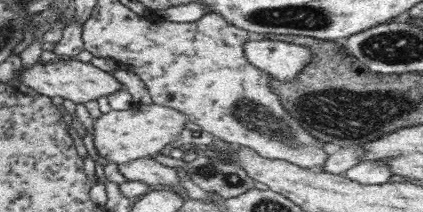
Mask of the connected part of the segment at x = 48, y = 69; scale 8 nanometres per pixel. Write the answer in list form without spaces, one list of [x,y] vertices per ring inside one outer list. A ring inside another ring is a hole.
[[[55,58],[46,63],[37,63],[29,68],[23,67],[18,74],[18,79],[25,86],[39,92],[47,98],[61,97],[75,104],[85,104],[91,100],[97,101],[102,96],[113,96],[115,92],[121,92],[123,85],[117,82],[109,72],[103,71],[91,63],[83,63],[79,60],[69,59],[64,61]]]

